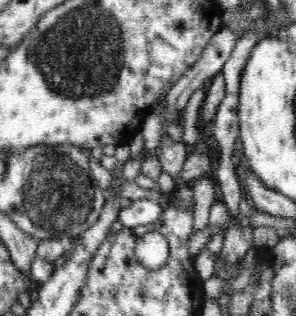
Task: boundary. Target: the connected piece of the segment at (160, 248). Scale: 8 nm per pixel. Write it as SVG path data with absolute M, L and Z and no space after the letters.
M158 231L146 233L137 240L137 261L147 269L159 269L169 257L169 246L165 236Z

